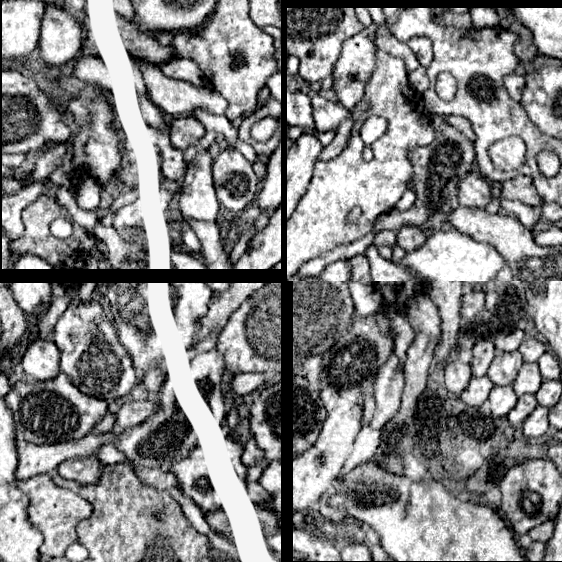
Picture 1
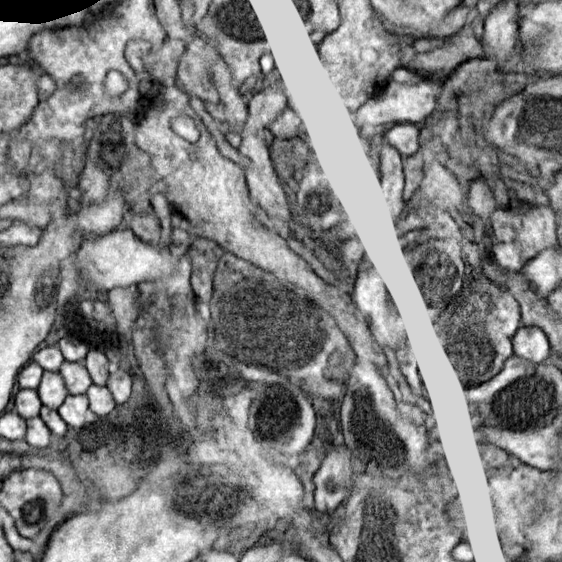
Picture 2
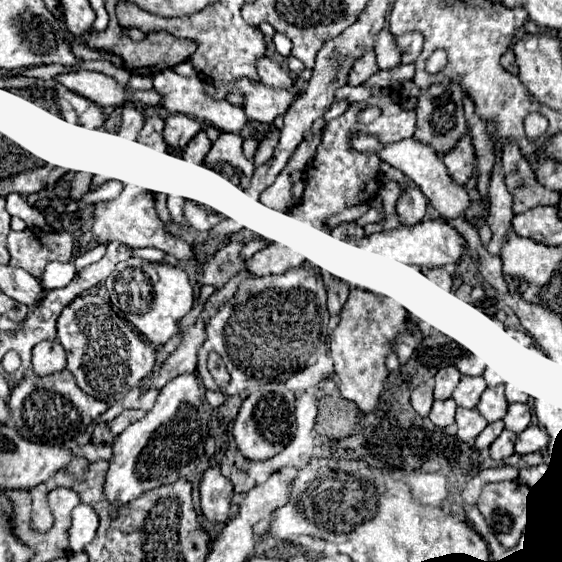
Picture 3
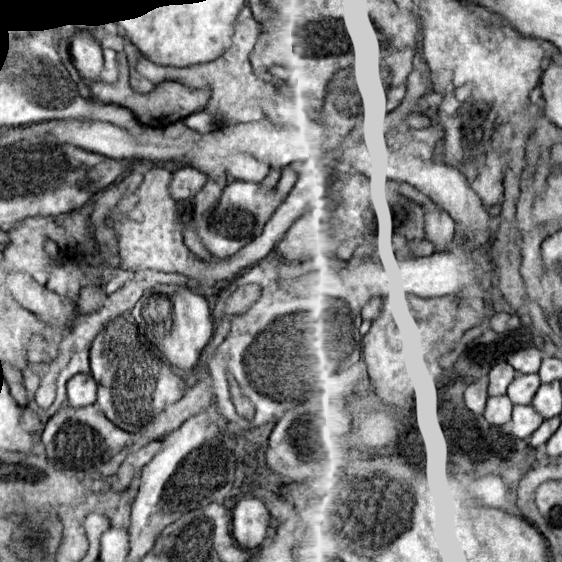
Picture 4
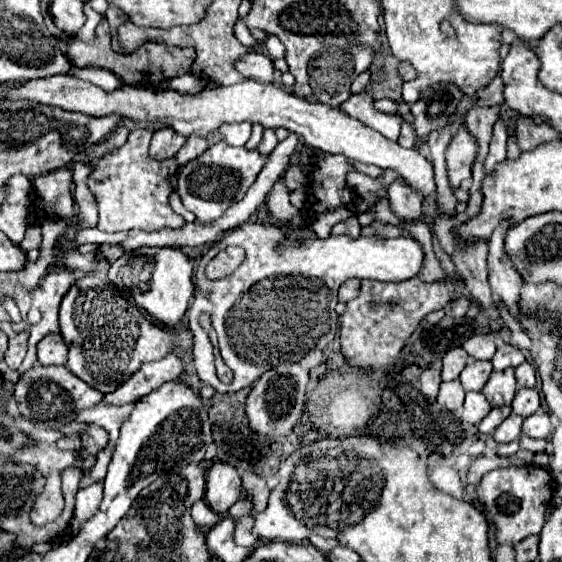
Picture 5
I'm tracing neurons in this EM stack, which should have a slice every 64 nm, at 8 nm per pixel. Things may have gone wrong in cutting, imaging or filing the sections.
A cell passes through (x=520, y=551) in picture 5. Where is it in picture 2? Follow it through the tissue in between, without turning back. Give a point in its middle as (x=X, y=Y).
(x=24, y=561)

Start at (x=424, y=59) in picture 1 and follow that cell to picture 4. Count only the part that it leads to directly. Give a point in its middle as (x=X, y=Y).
(x=443, y=83)

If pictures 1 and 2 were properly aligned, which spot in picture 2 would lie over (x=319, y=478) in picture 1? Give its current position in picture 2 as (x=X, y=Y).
(x=258, y=487)

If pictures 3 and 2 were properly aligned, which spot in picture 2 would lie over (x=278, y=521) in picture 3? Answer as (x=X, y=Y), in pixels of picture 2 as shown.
(x=269, y=514)

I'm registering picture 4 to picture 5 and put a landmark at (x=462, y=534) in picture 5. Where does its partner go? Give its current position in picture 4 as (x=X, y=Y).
(x=514, y=548)

